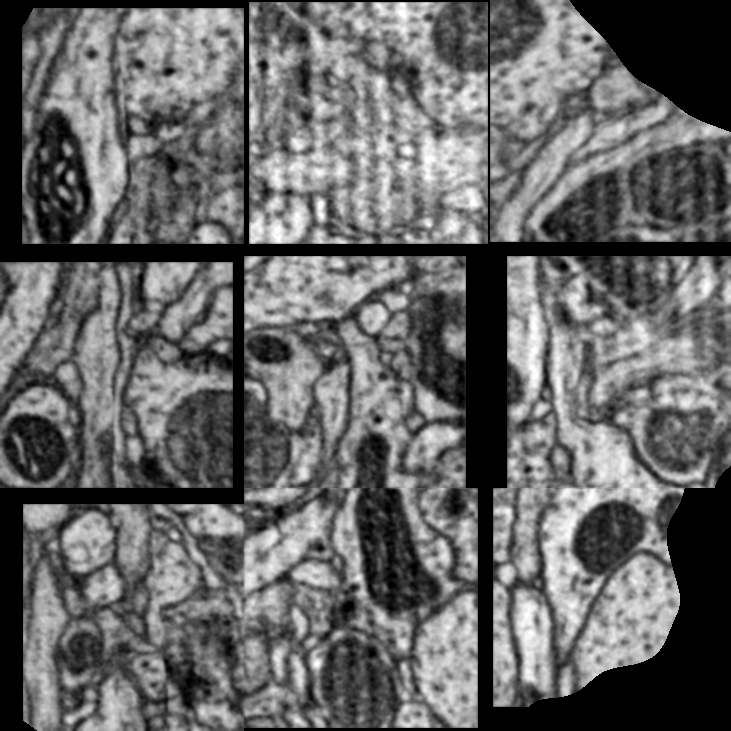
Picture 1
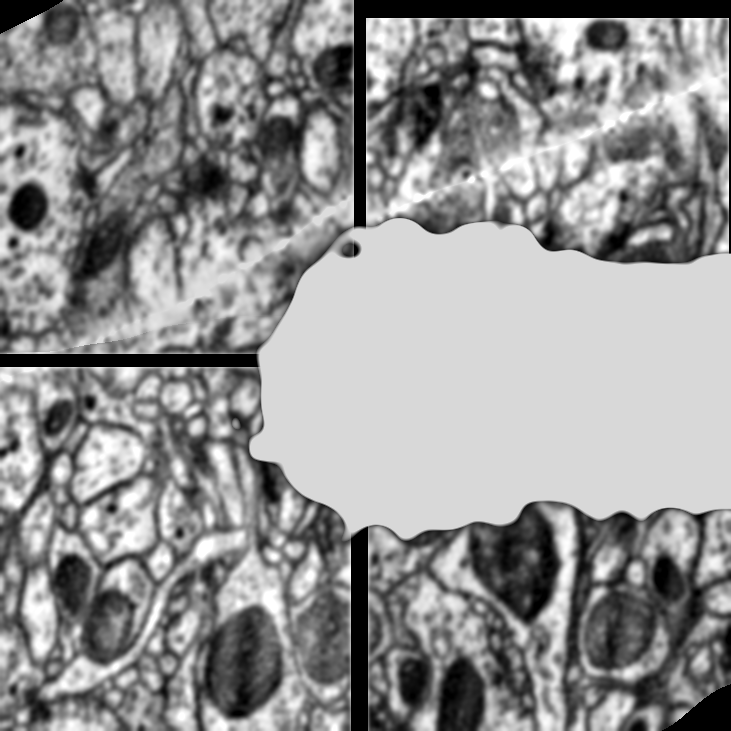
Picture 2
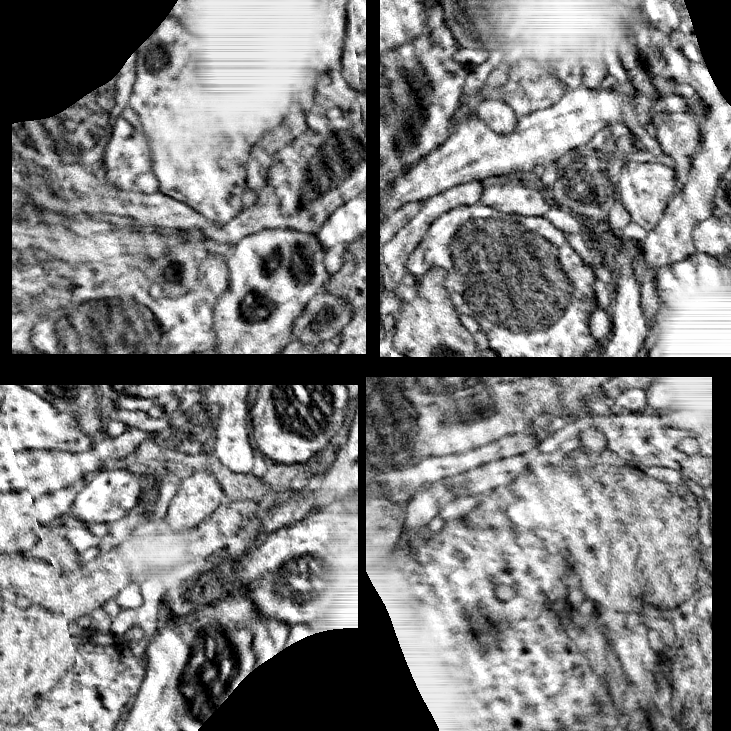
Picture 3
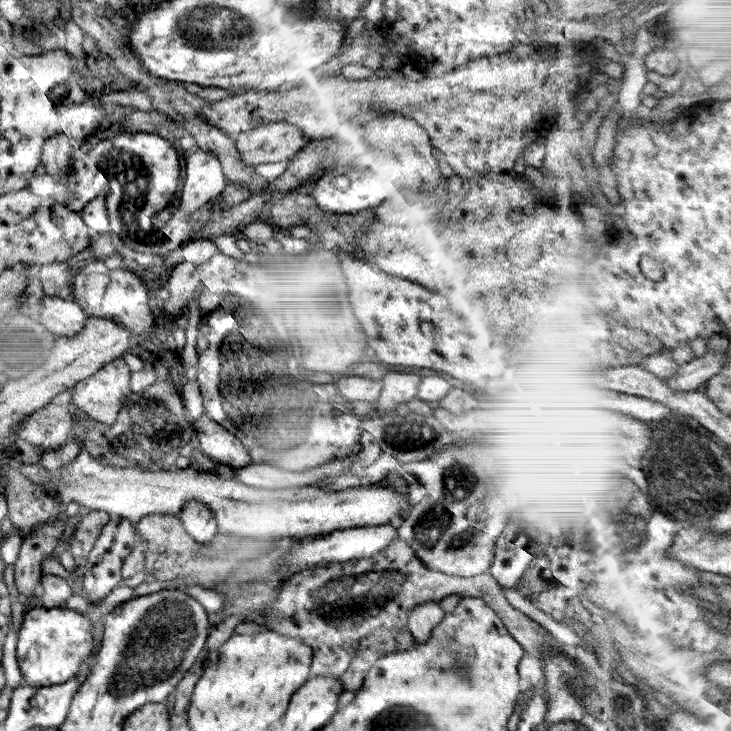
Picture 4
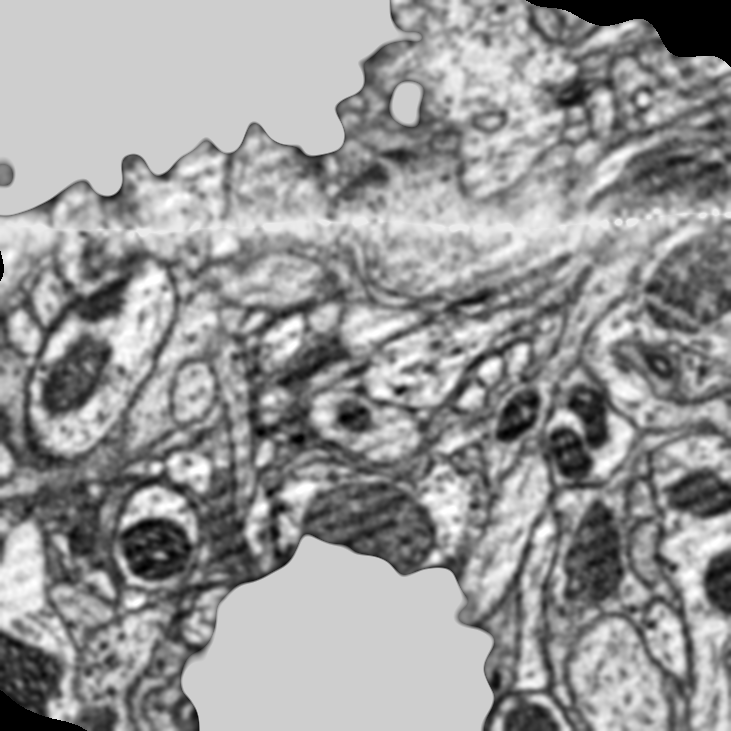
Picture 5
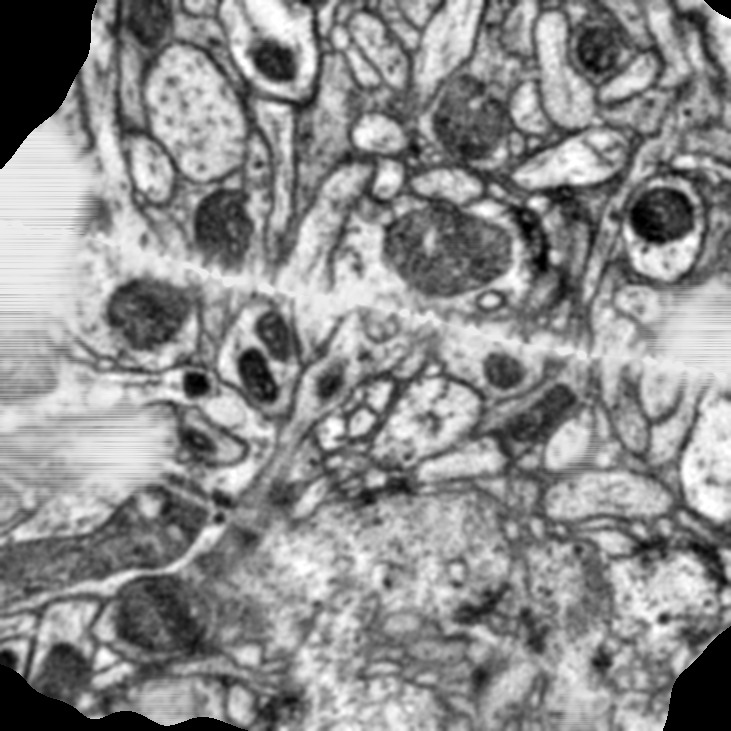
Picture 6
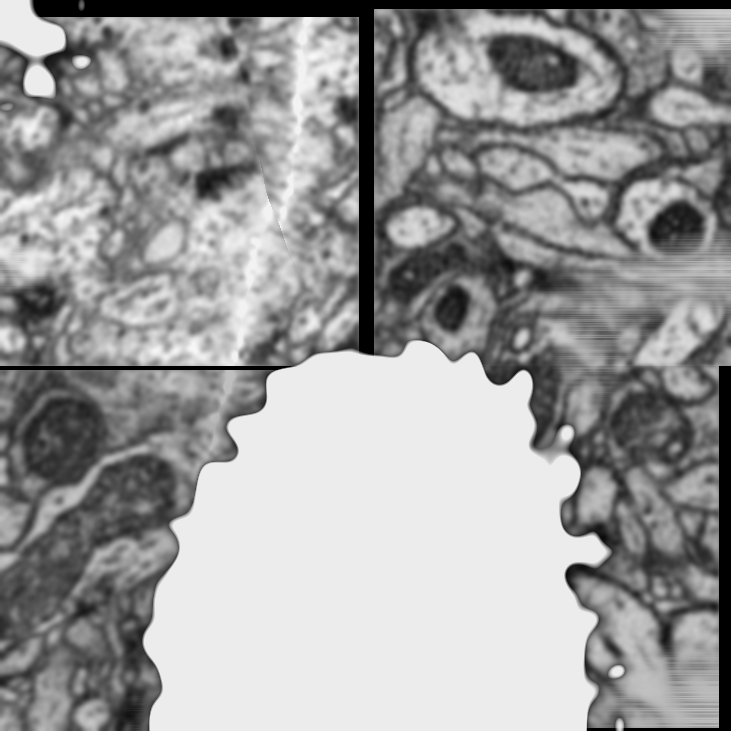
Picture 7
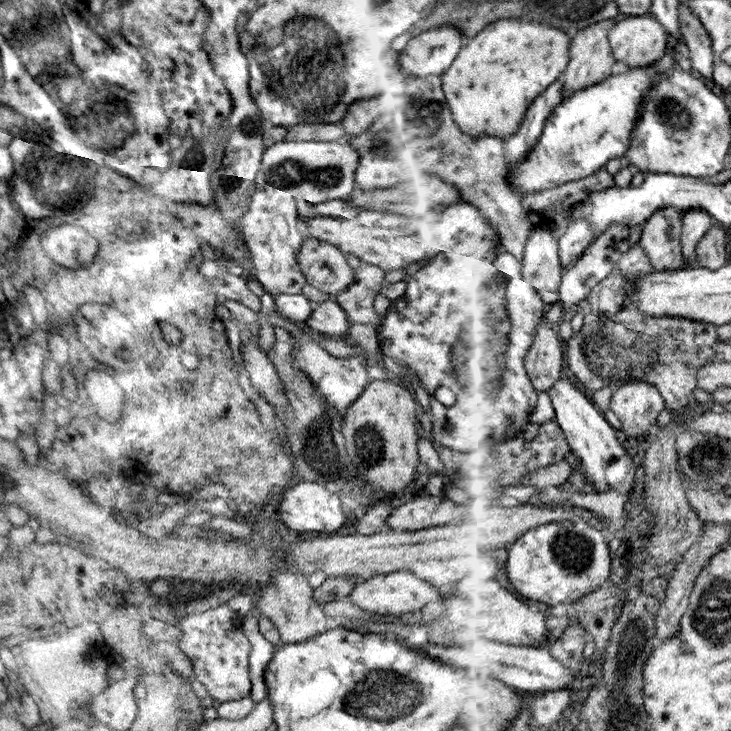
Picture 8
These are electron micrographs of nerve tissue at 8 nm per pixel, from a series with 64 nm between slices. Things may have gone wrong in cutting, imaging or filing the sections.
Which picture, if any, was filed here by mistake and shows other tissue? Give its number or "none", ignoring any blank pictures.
2

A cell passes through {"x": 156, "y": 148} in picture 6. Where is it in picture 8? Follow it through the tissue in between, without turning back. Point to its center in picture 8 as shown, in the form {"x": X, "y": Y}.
{"x": 426, "y": 54}

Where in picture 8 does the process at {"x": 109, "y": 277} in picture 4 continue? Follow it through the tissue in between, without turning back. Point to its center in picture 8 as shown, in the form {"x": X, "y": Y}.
{"x": 608, "y": 466}

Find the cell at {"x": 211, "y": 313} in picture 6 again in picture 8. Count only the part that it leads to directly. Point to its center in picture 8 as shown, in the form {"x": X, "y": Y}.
{"x": 325, "y": 131}

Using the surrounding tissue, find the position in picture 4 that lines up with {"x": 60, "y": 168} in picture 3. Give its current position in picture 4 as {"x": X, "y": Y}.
{"x": 602, "y": 721}

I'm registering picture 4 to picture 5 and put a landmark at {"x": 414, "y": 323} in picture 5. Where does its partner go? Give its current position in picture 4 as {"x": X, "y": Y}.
{"x": 441, "y": 297}

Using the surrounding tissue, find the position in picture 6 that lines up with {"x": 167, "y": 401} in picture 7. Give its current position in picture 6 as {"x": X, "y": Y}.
{"x": 252, "y": 541}

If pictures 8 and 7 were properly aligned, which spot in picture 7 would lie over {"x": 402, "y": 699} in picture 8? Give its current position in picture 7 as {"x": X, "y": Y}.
{"x": 544, "y": 63}

